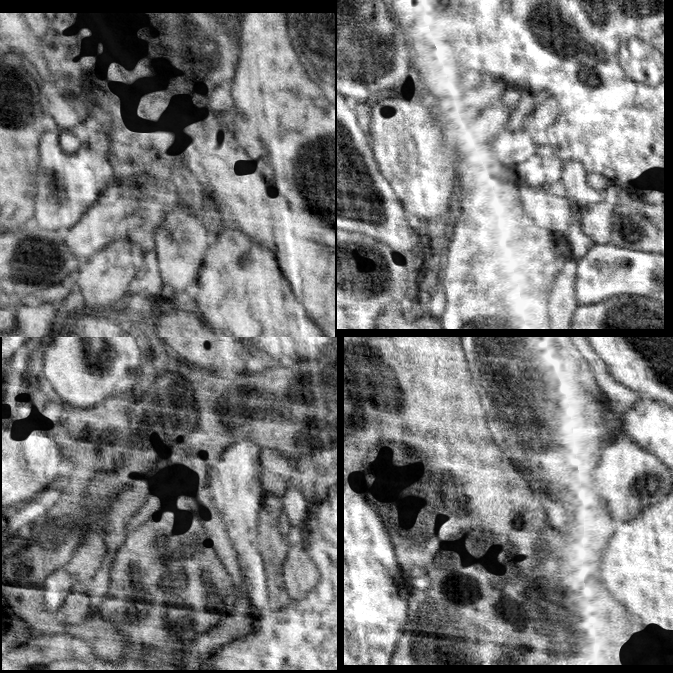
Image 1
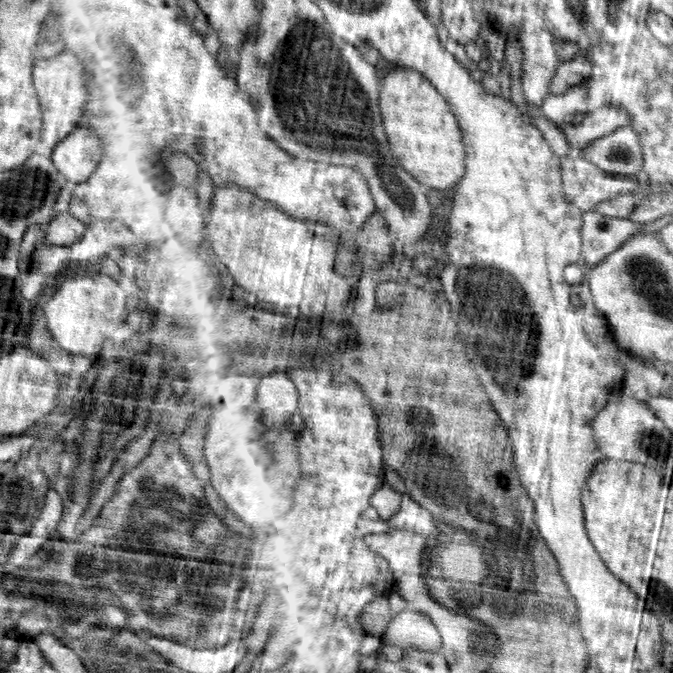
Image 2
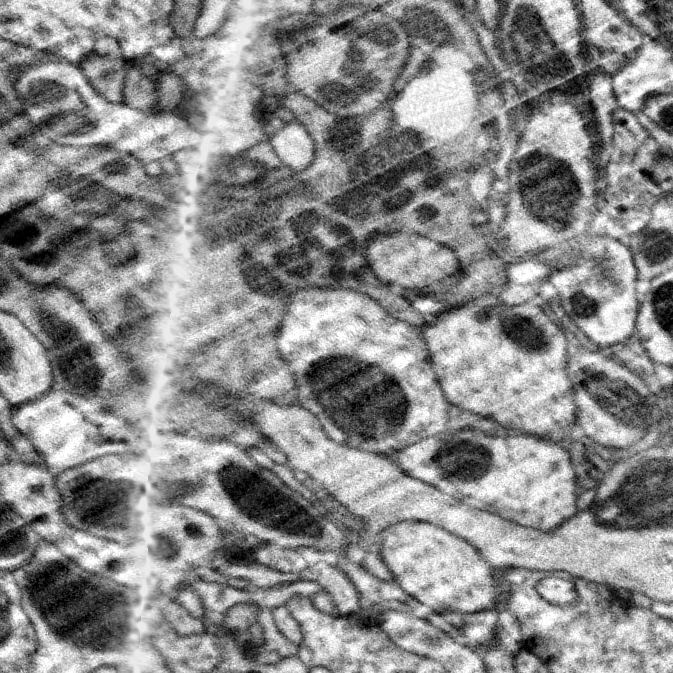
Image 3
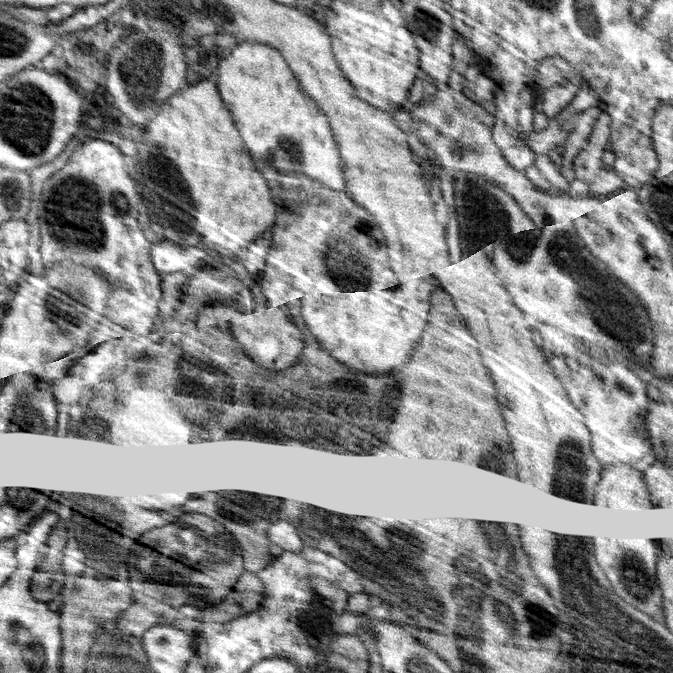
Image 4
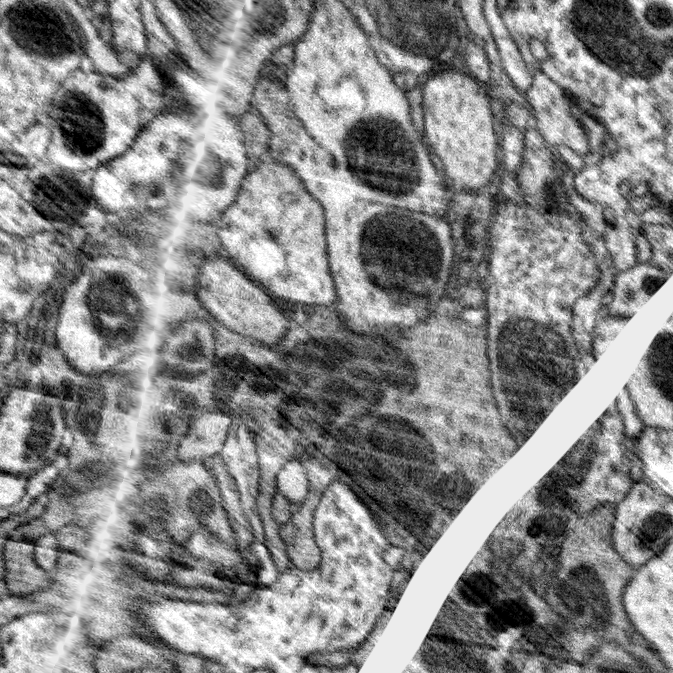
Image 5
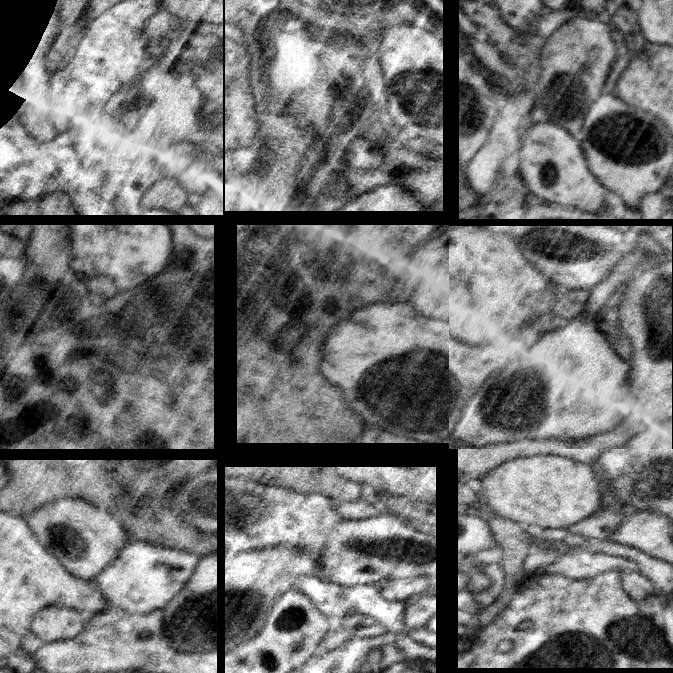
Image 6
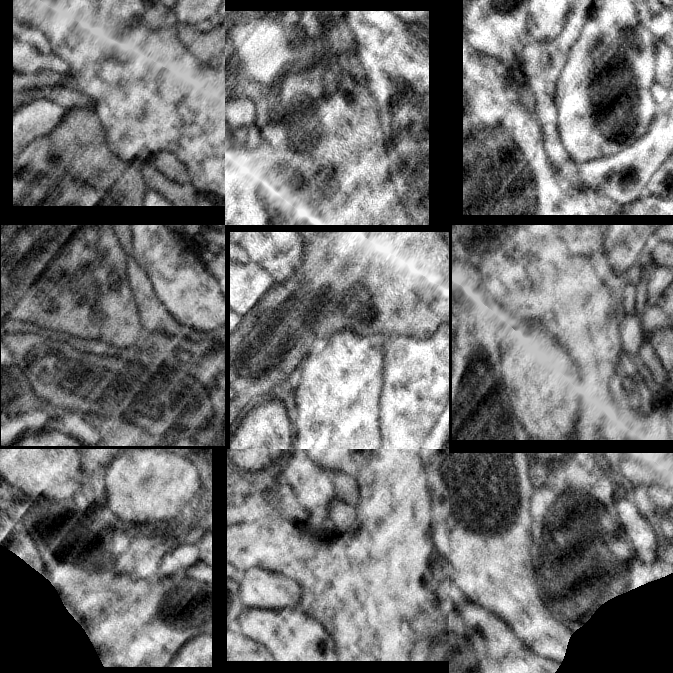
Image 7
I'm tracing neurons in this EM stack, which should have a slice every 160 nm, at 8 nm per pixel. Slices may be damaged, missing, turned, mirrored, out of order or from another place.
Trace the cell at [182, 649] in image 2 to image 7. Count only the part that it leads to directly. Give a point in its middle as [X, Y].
[42, 117]

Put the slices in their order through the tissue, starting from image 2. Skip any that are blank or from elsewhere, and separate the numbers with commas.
2, 7, 1, 5, 6, 3, 4

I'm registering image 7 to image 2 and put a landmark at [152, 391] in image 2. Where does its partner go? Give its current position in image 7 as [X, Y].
[161, 382]

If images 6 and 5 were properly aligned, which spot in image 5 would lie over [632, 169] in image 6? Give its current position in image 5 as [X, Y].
[107, 112]

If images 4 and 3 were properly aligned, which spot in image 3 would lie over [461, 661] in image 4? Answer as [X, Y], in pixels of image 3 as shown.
[65, 159]

